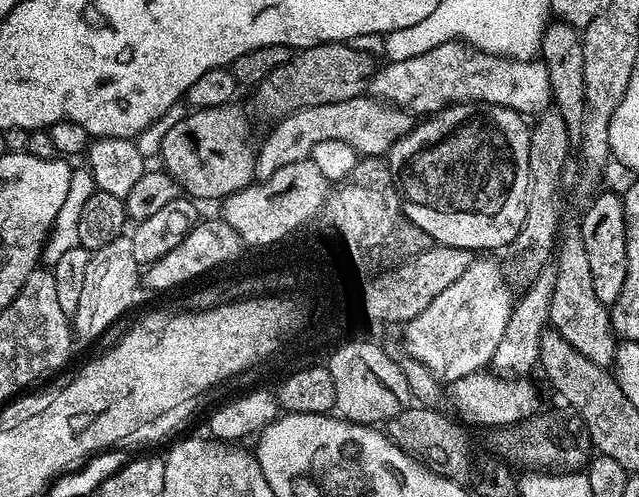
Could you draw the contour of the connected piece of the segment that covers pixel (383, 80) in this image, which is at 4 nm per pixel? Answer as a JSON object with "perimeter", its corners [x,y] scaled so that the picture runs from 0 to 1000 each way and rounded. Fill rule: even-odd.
{"perimeter":[[[703,82],[664,103],[645,119],[626,119],[599,129],[599,139],[584,149],[576,173],[577,193],[621,217],[635,221],[643,231],[671,231],[687,227],[704,211],[726,203],[756,203],[782,215],[795,215],[818,231],[840,231],[862,209],[861,161],[854,133],[847,121],[803,123],[800,115],[772,115],[768,107],[751,107],[721,82]]]}

